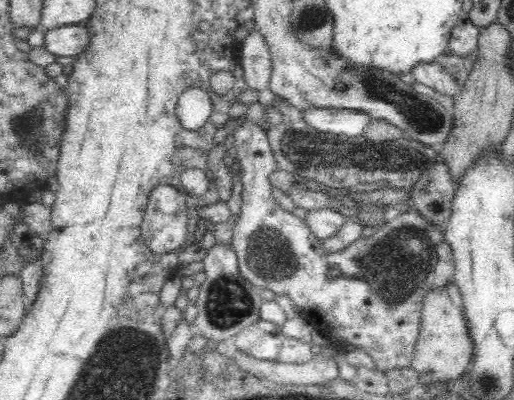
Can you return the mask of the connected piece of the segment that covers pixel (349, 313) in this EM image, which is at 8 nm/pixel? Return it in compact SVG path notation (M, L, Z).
M245 120L231 134L235 140L232 151L241 165L243 186L242 205L230 240L231 249L237 255L240 275L260 290L267 288L273 290L276 296L289 296L298 309L310 311L309 322L315 324L315 328L335 349L341 344L348 348L363 348L374 360L377 369L383 372L410 367L421 326L423 299L431 290L435 266L439 262L435 246L444 241L444 227L432 224L411 206L391 221L373 228L373 236L364 233L359 240L341 250L332 253L325 251L323 241L312 234L305 220L279 207L271 194L272 186L268 177L279 169L268 135L259 125Z

